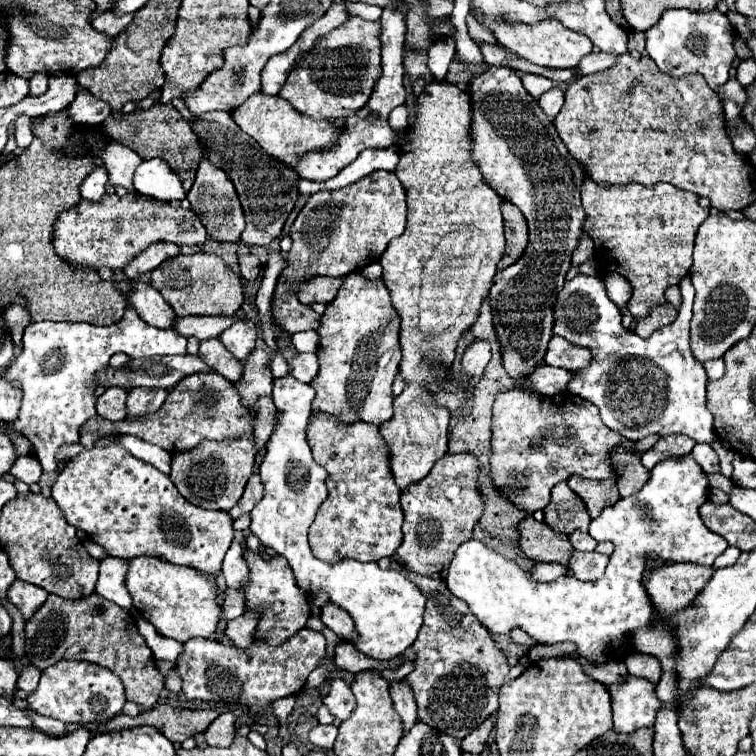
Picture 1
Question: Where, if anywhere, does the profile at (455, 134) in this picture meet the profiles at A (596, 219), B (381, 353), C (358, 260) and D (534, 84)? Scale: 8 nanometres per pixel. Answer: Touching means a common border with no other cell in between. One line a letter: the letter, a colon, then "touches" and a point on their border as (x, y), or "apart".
A: apart
B: touches (399, 320)
C: touches (406, 213)
D: apart

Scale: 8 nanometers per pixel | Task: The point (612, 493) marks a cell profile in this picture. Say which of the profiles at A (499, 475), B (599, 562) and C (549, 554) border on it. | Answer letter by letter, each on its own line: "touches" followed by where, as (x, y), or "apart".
A: touches (590, 478)
B: apart
C: apart

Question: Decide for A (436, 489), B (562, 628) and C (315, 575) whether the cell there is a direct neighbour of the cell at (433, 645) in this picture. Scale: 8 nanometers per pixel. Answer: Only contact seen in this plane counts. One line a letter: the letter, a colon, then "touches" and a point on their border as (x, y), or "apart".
A: touches (416, 572)
B: touches (468, 607)
C: touches (421, 592)

